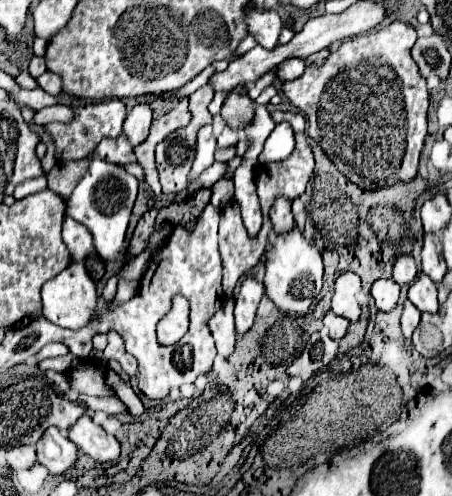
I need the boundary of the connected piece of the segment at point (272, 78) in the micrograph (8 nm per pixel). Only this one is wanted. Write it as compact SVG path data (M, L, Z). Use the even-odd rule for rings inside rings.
M272 68L272 70L268 70L268 72L266 72L254 86L250 84L248 94L252 94L252 98L258 98L260 92L262 92L266 86L272 86L276 80L278 80L278 68Z

